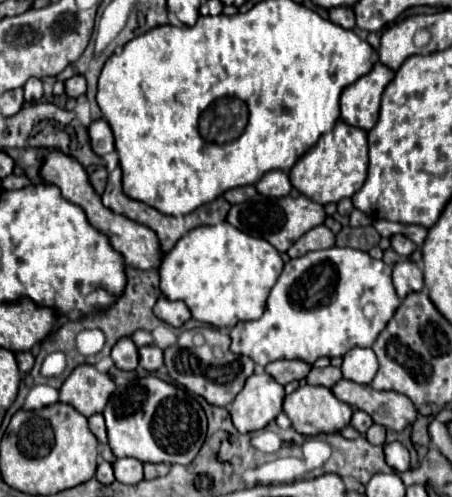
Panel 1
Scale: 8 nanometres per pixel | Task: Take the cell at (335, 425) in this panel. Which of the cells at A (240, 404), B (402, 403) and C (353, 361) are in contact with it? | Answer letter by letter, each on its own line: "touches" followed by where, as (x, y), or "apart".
A: touches (282, 404)
B: touches (341, 399)
C: apart

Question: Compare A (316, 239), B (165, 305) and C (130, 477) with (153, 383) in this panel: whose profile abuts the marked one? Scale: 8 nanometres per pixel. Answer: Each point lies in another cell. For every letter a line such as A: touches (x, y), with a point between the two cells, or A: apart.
A: apart
B: apart
C: touches (131, 457)

